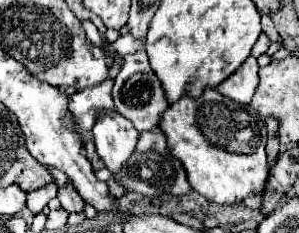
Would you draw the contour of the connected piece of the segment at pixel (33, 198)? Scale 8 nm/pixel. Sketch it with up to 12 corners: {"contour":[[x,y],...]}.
{"contour":[[54,181],[28,193],[30,211],[40,213],[56,197]]}

